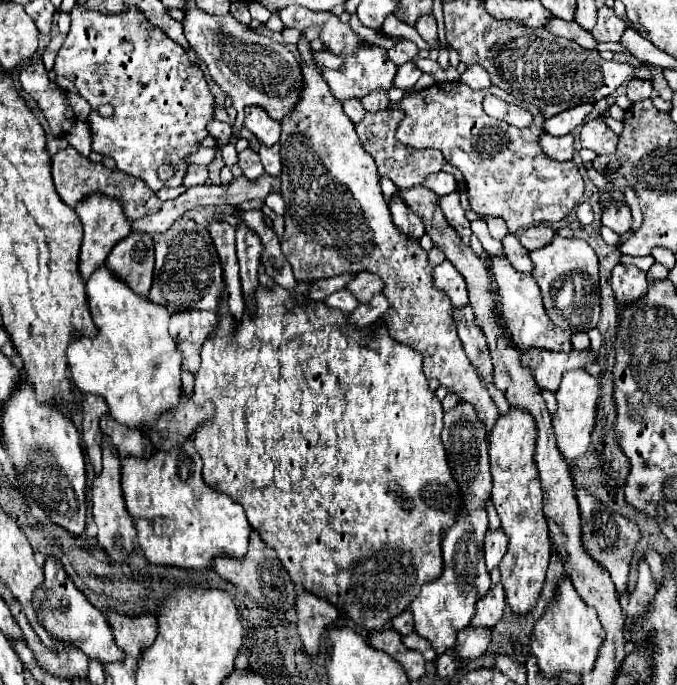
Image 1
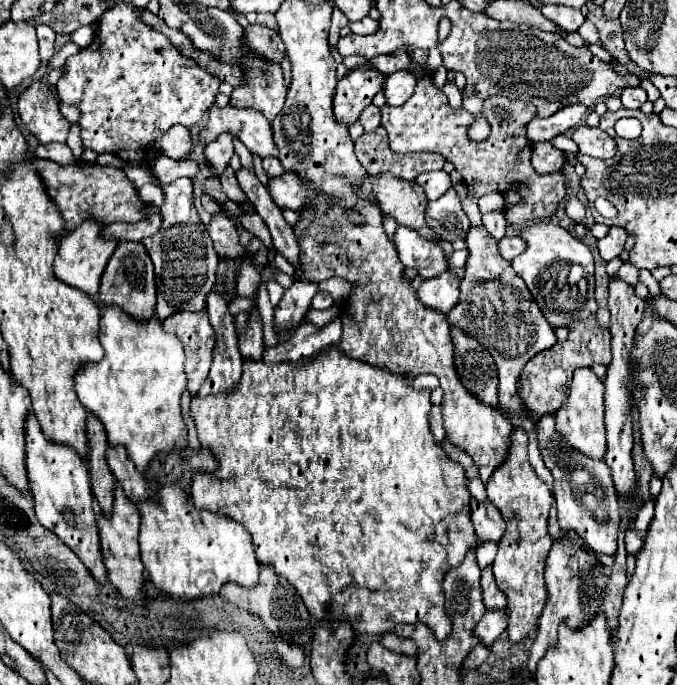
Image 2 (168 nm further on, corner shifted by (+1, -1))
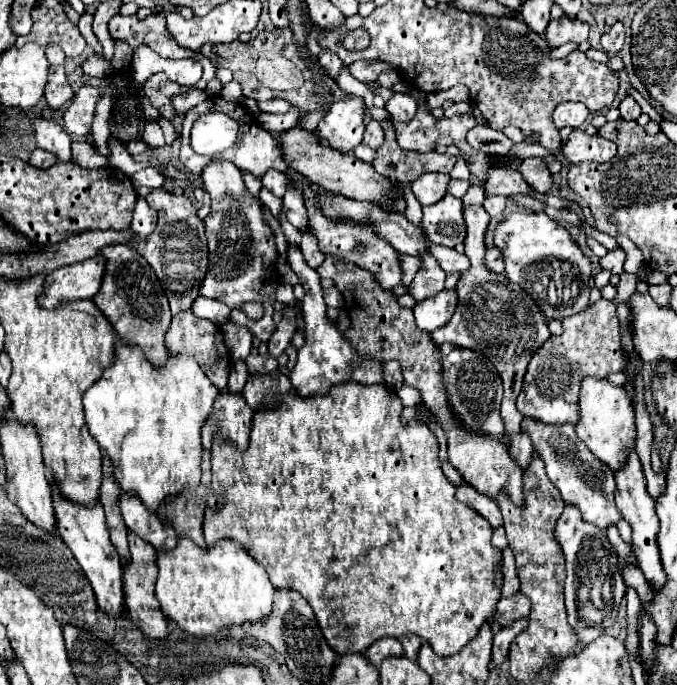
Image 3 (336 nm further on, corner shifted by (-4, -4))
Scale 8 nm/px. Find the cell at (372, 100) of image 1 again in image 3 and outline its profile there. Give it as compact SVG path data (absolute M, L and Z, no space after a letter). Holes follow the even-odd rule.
M372 120L368 126L366 126L366 134L364 134L364 144L370 146L372 150L378 150L378 146L382 146L384 142L384 132L380 128L380 122Z

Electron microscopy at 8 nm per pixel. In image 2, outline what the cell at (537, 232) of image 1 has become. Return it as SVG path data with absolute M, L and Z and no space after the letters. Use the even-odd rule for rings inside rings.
M515 235L515 237L505 237L505 239L501 239L501 243L499 243L501 257L505 257L507 261L515 259L517 255L521 255L523 249L525 249L525 241L523 241L519 235Z

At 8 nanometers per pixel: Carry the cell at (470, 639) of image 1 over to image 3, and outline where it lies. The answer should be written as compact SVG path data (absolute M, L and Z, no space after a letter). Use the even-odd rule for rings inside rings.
M518 592L518 594L512 594L510 598L502 598L498 602L498 610L496 610L494 620L500 626L506 626L518 618L526 618L528 614L530 614L530 600L522 592Z

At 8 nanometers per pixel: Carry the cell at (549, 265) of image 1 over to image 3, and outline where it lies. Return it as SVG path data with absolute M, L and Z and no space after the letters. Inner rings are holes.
M530 210L512 212L494 230L494 248L496 246L500 246L500 250L502 250L508 280L522 286L524 292L538 304L538 308L542 310L542 314L546 318L564 320L572 314L586 310L588 296L590 296L590 282L588 280L592 276L592 264L582 254L582 250L572 242L570 232L564 226L560 226L556 220L548 218L544 212L530 212Z

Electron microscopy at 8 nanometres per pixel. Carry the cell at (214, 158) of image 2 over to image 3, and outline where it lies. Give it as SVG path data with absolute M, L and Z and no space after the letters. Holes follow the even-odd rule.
M210 162L206 166L206 170L202 172L202 182L204 182L204 190L212 198L212 210L210 210L208 218L204 220L206 238L208 238L208 254L210 254L210 270L206 272L206 278L202 280L200 296L208 296L208 298L220 300L226 306L230 306L232 308L230 322L248 328L254 336L258 336L262 342L266 342L272 336L272 332L276 330L276 322L272 320L272 316L274 316L272 304L276 302L276 288L280 284L280 278L278 278L278 272L276 272L278 250L276 250L276 242L274 242L274 232L264 220L260 200L254 198L248 192L248 188L244 186L242 174L234 164L230 164L230 162ZM244 302L260 302L264 306L264 316L260 320L250 320L246 314L242 314L238 310L238 306L244 304Z

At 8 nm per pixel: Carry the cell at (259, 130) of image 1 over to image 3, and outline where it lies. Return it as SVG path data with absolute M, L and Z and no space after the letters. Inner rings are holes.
M210 96L206 102L198 104L194 110L190 110L190 112L184 116L184 122L182 122L180 162L186 166L188 172L192 172L192 174L202 174L202 170L204 170L206 164L208 164L208 160L204 162L204 156L198 156L194 150L190 150L190 128L192 128L192 124L194 124L202 114L206 114L208 110L210 110L210 112L224 112L224 114L228 114L230 118L234 118L236 122L240 122L236 144L234 144L232 148L228 148L226 152L222 152L222 154L220 154L220 160L228 160L228 162L236 164L238 170L248 172L248 174L252 174L252 176L256 176L256 178L262 178L262 174L266 174L266 170L270 170L270 168L280 170L280 172L286 172L288 166L286 166L286 162L284 162L284 158L282 158L282 152L280 152L280 148L278 148L276 138L274 138L270 132L266 132L262 126L258 126L258 124L254 122L254 118L248 114L248 110L246 110L244 104L240 104L240 102L228 102L228 100L224 100L222 96Z

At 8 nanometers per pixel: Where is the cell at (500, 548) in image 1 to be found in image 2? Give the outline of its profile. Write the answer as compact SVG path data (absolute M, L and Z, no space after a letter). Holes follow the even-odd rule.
M471 499L471 521L477 531L479 547L487 541L501 541L501 535L505 533L505 521L501 519L501 513L491 501L479 503L477 499Z

